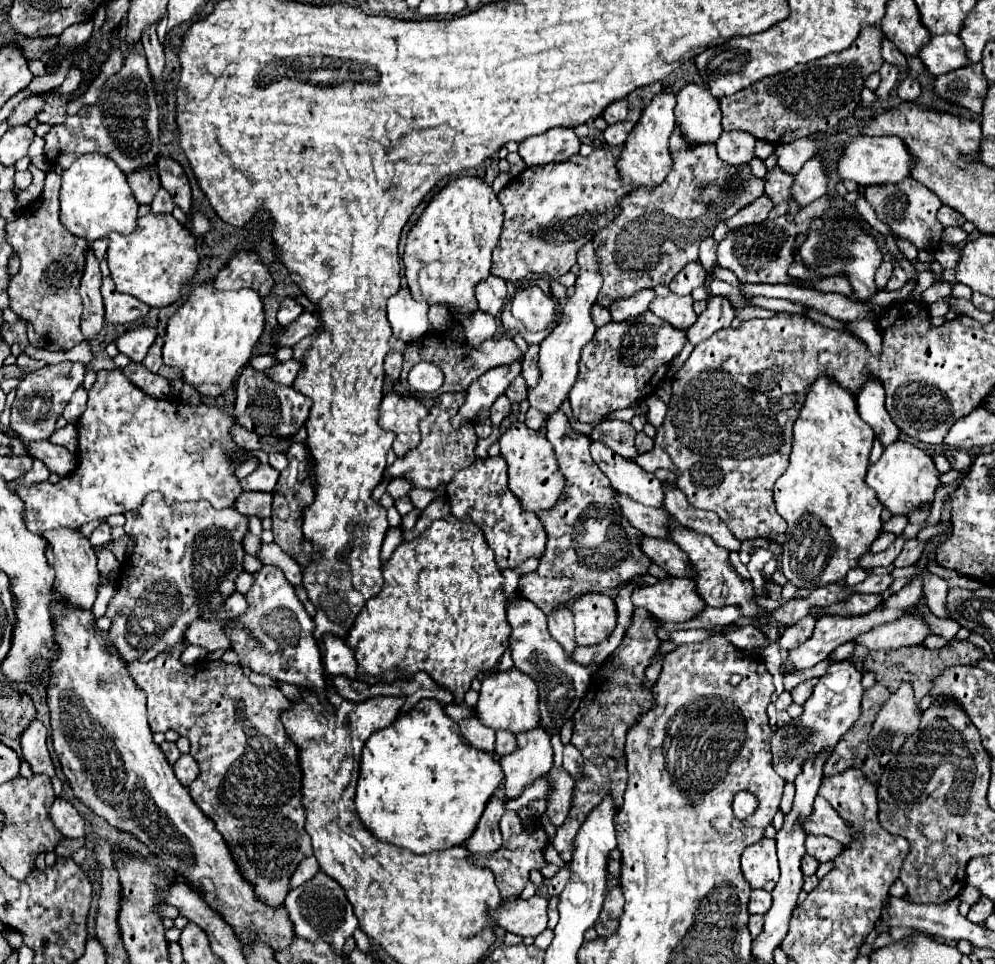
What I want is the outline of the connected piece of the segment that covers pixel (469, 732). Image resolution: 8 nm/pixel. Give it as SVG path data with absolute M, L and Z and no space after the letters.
M476 716L464 718L464 720L460 720L458 724L460 724L462 736L464 736L474 748L484 750L484 752L494 752L494 730L490 730L488 726L482 726Z

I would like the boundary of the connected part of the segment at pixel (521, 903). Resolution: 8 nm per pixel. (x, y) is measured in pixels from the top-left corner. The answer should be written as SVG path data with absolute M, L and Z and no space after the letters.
M540 894L528 900L502 900L502 906L498 906L498 910L490 914L490 918L494 918L494 924L504 928L506 932L514 932L520 936L538 936L548 922L546 906L548 898Z

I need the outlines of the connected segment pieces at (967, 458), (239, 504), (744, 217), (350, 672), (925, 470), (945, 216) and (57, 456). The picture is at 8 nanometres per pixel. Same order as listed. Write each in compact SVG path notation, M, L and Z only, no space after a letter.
M946 450L946 458L948 462L952 464L954 470L962 472L962 474L968 474L970 466L972 466L972 456L964 450Z
M242 492L234 504L234 508L240 514L258 518L268 518L270 506L272 506L272 493L268 492Z
M764 194L762 198L754 200L752 204L744 206L744 208L738 210L734 216L730 216L730 218L726 220L726 224L728 224L730 230L736 230L736 228L748 226L748 224L760 224L760 222L764 222L764 220L768 218L768 212L772 210L772 206L774 206L774 204L772 204L770 198Z
M326 634L324 636L324 656L322 664L326 674L342 674L346 678L358 678L356 674L356 662L350 646L346 646L344 640Z
M902 440L890 444L884 450L882 458L868 468L864 482L876 492L878 502L884 508L888 508L892 516L910 516L922 506L930 506L934 502L936 488L942 486L940 472L936 470L932 456L928 456L924 450Z
M942 206L938 210L938 220L942 222L942 226L962 226L966 220L962 218L962 214L958 214L954 208L950 206Z
M22 440L28 454L36 460L42 460L50 472L56 472L60 476L66 476L74 469L73 454L70 454L63 446L56 446L50 440L46 442L26 442Z

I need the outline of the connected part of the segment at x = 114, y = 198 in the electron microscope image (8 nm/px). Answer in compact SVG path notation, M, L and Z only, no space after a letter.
M84 154L68 170L62 172L60 186L60 222L78 238L90 242L108 236L110 232L130 234L136 228L138 204L130 194L126 174L104 154Z

